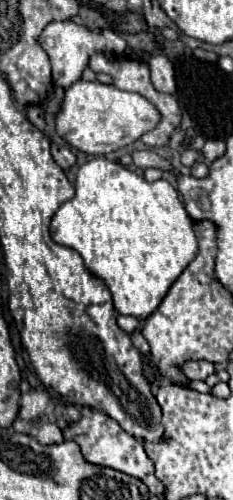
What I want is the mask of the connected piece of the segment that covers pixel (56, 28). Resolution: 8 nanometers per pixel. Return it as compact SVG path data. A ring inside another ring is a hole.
M72 20L50 22L42 30L38 42L50 58L54 84L62 86L62 88L68 88L76 80L80 80L82 70L88 66L88 60L94 54L94 50L112 50L112 54L124 54L124 48L126 48L126 42L116 32L112 32L112 30L90 30L90 28L86 28L82 24L76 24Z

